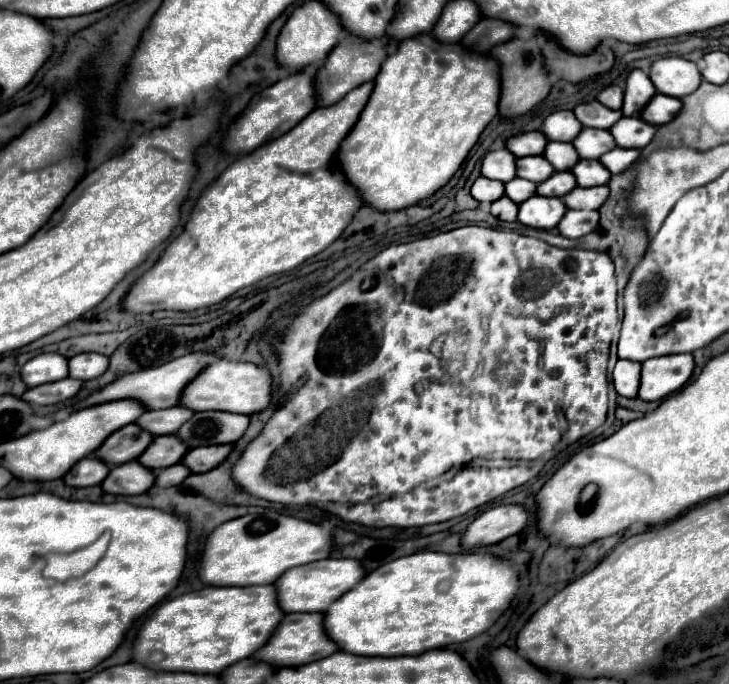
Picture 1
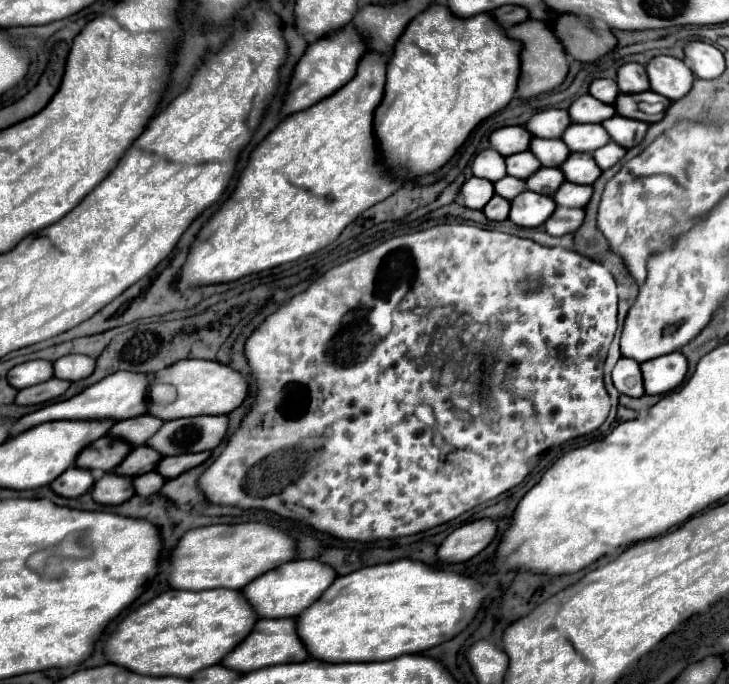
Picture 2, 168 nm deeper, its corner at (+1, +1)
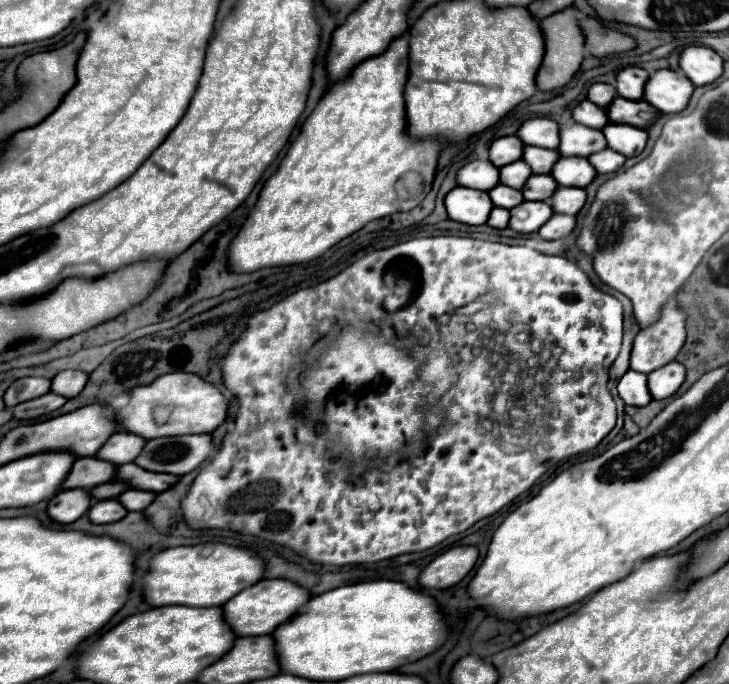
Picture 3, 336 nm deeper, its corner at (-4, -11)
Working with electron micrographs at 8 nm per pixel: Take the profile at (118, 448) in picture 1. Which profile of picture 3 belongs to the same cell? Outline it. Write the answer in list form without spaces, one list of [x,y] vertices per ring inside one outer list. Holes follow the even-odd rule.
[[[97,456],[91,458],[77,458],[67,480],[63,482],[63,488],[95,488],[99,484],[115,480],[115,464],[105,462]]]

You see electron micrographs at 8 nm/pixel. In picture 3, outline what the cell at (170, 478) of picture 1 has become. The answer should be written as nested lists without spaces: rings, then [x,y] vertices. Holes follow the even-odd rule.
[[[129,488],[127,492],[123,492],[123,496],[119,496],[121,504],[127,508],[127,510],[139,510],[143,512],[153,500],[155,500],[155,492],[147,492],[147,490],[137,490],[137,488]]]

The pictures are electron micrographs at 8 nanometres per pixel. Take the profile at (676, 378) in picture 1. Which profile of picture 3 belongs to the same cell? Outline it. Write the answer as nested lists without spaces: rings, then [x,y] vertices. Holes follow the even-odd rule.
[[[671,362],[655,372],[651,372],[647,376],[647,386],[649,386],[649,392],[655,400],[665,400],[665,398],[671,398],[679,386],[683,384],[685,380],[685,366],[679,364],[679,362]]]

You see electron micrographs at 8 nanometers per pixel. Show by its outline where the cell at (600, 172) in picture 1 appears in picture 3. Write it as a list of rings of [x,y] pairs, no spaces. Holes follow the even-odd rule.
[[[571,156],[571,158],[559,158],[559,162],[555,164],[555,168],[551,170],[551,176],[557,180],[557,184],[561,186],[573,186],[573,188],[587,188],[597,172],[595,168],[591,168],[587,158],[579,158],[579,156]]]

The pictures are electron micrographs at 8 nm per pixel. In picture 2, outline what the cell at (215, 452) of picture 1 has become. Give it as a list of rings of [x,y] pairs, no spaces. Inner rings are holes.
[[[200,452],[200,454],[182,454],[182,456],[170,456],[170,458],[162,458],[162,464],[158,464],[156,472],[166,476],[166,480],[180,476],[182,472],[202,464],[206,458],[210,456],[210,452]]]

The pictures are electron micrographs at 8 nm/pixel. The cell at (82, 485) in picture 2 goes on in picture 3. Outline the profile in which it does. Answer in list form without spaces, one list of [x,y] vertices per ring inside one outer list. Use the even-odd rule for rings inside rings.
[[[73,488],[73,490],[61,490],[57,492],[47,506],[49,516],[59,524],[71,524],[77,518],[81,518],[93,504],[93,496],[89,490]]]

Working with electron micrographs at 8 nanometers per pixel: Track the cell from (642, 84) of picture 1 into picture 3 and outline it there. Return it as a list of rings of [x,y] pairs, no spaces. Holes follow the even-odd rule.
[[[627,66],[617,74],[617,92],[627,100],[641,100],[649,74],[643,68]]]

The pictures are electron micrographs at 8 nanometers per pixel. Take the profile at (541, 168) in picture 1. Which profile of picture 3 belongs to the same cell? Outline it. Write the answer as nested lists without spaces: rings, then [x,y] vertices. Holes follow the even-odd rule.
[[[525,160],[507,164],[507,166],[503,166],[499,172],[501,172],[501,178],[499,178],[501,184],[511,186],[511,188],[519,188],[519,190],[525,186],[525,180],[533,174],[531,168],[529,168],[529,164],[527,164]]]

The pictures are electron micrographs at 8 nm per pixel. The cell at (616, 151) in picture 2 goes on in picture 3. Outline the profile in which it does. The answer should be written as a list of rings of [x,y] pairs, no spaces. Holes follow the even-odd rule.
[[[605,148],[603,152],[595,152],[587,160],[595,166],[595,170],[599,174],[613,174],[625,164],[625,156],[615,152],[615,150],[611,150],[611,148]]]

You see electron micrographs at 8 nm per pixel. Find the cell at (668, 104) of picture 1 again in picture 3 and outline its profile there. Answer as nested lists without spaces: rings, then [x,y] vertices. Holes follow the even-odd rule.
[[[619,96],[619,98],[615,98],[615,104],[611,104],[611,108],[607,108],[607,116],[615,124],[631,124],[635,128],[647,130],[661,114],[657,108],[653,108],[645,100],[633,102],[633,100],[623,100]]]

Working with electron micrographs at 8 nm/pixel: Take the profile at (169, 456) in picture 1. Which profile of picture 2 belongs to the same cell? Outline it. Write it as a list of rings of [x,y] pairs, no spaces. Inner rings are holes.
[[[138,446],[138,448],[130,450],[130,456],[126,456],[126,460],[122,460],[122,464],[118,468],[114,468],[114,472],[120,476],[134,478],[134,476],[146,474],[146,472],[152,472],[156,468],[156,464],[160,462],[160,458],[162,456],[158,452],[154,452],[152,448]]]

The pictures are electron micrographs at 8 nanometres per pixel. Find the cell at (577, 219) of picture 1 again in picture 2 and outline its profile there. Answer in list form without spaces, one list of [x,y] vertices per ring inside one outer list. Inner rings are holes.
[[[558,206],[552,216],[544,222],[544,230],[550,236],[564,236],[574,232],[584,220],[584,210],[582,208],[564,208]]]

